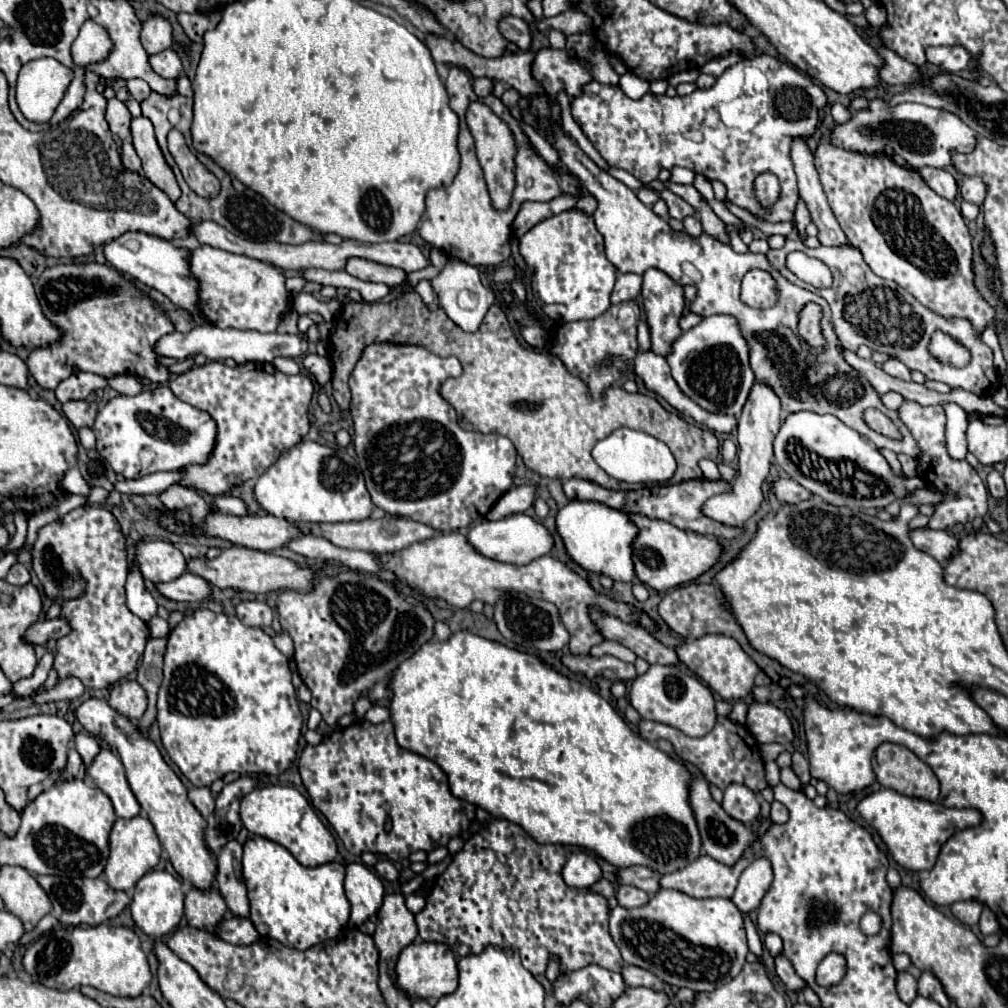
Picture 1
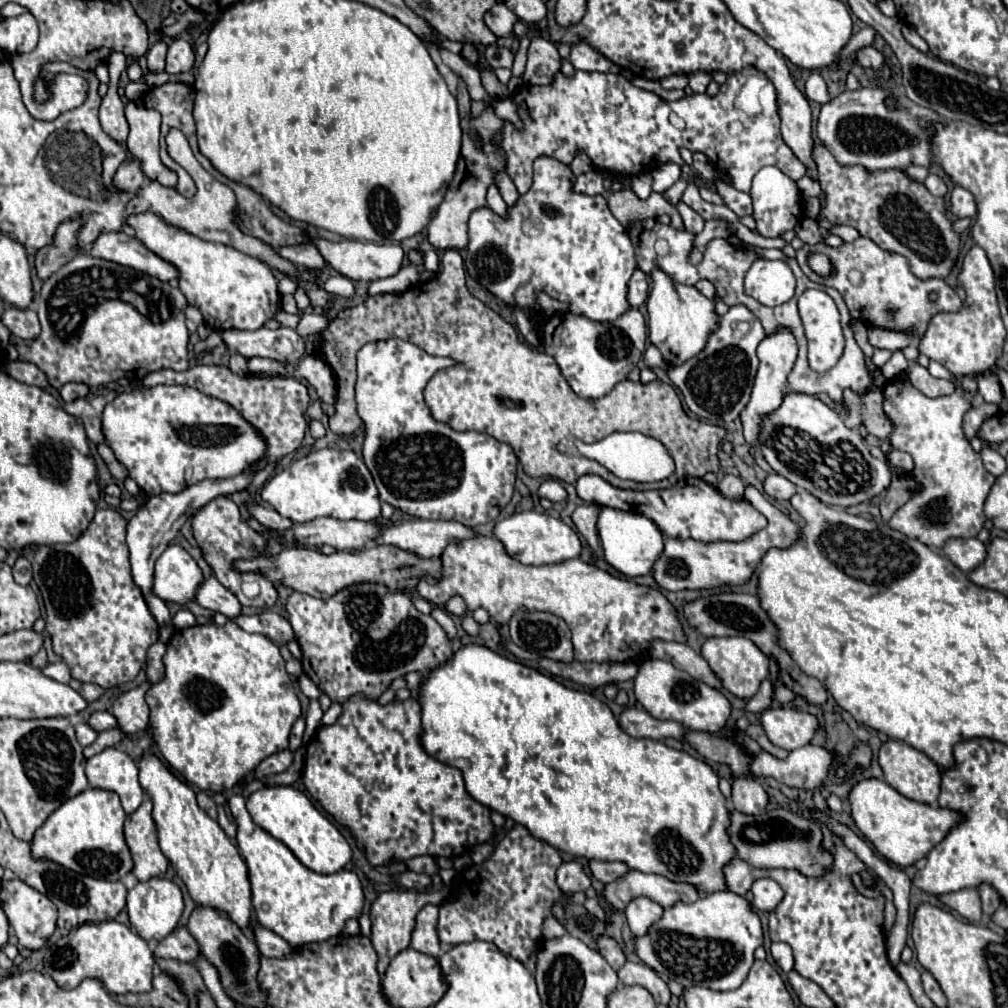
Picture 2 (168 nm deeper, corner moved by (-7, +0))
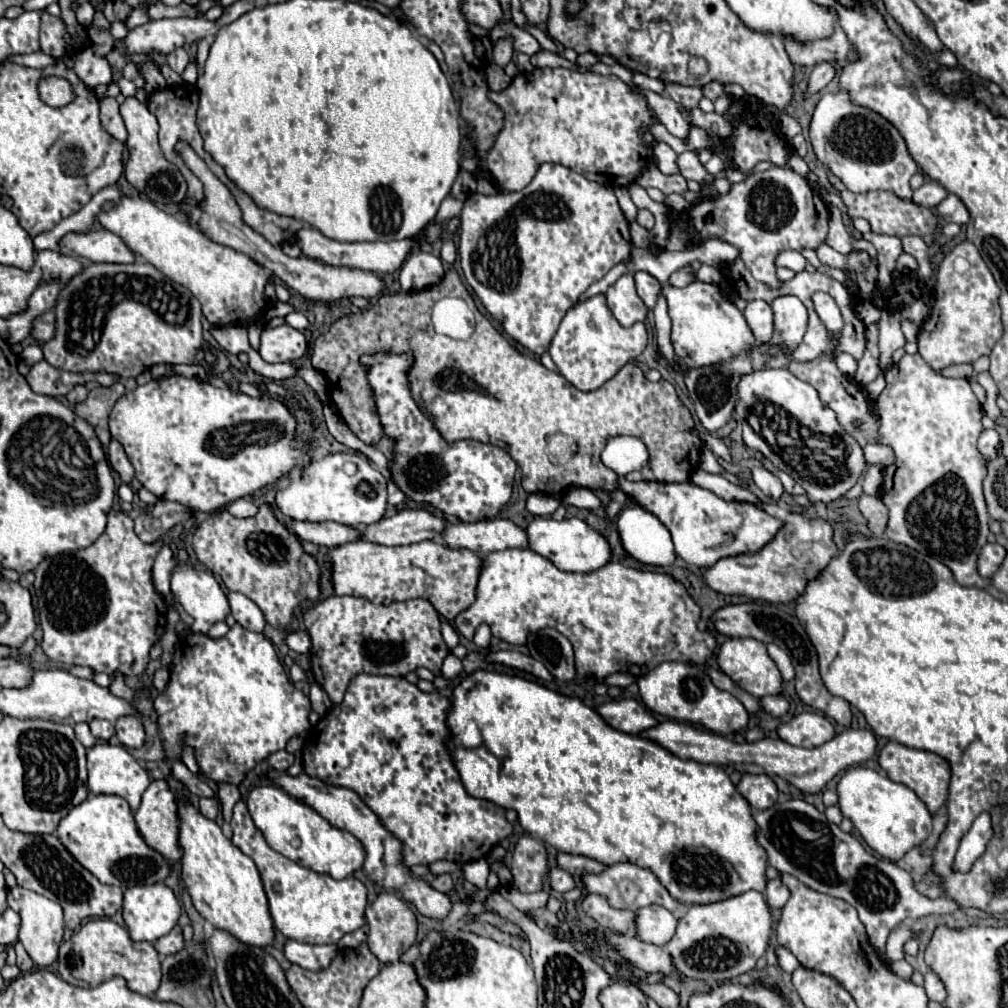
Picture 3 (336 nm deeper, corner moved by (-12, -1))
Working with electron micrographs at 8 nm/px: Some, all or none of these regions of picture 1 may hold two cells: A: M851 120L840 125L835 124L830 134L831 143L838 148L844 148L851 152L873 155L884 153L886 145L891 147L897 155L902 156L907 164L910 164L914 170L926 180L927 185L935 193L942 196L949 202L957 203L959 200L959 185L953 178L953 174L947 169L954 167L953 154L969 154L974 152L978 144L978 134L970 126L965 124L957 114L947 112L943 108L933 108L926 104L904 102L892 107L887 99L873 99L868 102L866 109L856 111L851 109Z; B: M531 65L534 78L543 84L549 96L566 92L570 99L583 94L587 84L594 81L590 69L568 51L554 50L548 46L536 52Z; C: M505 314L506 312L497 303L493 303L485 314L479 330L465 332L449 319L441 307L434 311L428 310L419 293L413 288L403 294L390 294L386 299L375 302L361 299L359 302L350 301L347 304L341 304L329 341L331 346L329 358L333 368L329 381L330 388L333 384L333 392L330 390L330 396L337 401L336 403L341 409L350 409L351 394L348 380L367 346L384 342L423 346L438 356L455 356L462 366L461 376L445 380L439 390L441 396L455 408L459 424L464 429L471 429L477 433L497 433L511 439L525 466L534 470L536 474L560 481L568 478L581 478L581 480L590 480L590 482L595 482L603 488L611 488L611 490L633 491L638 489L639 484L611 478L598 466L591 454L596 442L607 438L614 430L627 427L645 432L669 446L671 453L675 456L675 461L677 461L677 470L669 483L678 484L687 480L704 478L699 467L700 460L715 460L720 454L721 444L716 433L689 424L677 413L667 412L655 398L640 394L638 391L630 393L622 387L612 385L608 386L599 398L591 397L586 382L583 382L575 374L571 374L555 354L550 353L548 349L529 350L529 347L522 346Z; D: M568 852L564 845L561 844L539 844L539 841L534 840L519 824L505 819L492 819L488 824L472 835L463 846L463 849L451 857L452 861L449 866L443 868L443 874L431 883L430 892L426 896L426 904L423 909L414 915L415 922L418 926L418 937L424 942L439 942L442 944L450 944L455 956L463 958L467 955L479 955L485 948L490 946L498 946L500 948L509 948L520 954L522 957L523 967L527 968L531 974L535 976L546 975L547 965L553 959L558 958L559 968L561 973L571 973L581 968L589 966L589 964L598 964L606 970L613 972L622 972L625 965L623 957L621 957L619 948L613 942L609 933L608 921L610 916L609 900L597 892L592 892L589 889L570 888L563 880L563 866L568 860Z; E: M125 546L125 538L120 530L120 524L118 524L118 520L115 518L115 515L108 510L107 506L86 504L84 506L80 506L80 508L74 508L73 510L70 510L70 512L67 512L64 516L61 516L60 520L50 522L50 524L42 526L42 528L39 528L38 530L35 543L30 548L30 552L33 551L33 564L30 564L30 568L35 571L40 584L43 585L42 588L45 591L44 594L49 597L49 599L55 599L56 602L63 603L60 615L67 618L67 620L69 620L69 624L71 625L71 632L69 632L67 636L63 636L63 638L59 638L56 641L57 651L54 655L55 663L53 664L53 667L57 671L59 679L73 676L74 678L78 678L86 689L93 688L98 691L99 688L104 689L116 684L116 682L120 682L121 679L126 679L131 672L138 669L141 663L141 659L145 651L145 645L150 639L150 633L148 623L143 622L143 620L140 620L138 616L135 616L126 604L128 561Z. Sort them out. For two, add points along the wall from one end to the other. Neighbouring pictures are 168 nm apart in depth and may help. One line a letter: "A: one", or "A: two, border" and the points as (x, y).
A: two, border (946, 169), (924, 166), (917, 170)
B: one
C: one
D: one
E: one

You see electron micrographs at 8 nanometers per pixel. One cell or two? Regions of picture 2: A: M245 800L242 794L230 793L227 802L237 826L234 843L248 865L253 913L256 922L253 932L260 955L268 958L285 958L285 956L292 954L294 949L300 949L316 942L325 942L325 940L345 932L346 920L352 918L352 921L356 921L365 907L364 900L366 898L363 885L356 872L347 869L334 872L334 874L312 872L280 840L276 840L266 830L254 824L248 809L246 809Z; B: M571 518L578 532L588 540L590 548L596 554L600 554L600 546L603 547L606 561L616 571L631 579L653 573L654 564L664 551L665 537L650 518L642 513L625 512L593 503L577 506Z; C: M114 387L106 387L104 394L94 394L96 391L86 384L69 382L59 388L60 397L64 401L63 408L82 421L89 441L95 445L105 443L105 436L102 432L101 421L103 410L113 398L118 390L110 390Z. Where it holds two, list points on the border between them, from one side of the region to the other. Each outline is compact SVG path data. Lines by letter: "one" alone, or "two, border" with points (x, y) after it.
A: two, border (256, 924), (258, 923), (271, 929), (295, 948)
B: two, border (603, 507), (599, 512), (596, 522), (601, 545)
C: two, border (91, 389), (84, 396), (64, 403)

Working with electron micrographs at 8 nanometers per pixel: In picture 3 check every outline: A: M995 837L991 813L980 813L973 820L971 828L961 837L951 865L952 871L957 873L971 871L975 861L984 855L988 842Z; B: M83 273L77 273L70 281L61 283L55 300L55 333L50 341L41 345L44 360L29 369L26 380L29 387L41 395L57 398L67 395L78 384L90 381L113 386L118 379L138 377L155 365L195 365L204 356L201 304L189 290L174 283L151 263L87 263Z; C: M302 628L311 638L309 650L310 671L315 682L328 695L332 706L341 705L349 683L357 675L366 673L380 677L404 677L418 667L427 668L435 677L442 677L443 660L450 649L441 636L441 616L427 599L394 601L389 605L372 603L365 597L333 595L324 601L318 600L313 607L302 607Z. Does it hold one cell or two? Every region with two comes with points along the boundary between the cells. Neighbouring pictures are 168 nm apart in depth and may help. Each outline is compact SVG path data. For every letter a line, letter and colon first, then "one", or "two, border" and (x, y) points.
A: one
B: two, border (43, 360), (46, 360), (56, 368), (71, 372), (109, 372), (118, 378)
C: one

